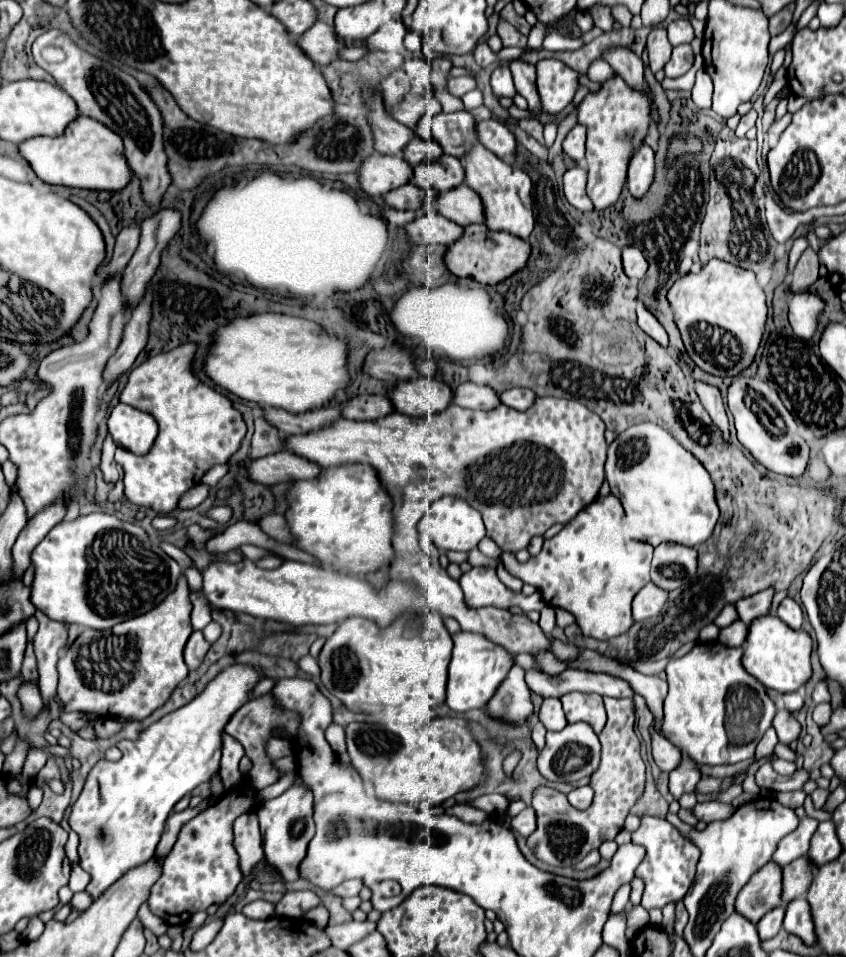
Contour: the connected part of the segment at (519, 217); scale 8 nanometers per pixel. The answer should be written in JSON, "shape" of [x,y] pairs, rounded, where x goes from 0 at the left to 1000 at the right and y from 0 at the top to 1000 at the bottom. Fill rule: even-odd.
{"shape":[[[560,150],[548,161],[548,182],[551,192],[567,203],[567,209],[572,213],[572,234],[582,240],[596,240],[603,242],[617,251],[622,251],[631,238],[631,224],[629,224],[629,190],[626,184],[591,165],[586,165],[579,157],[574,157],[570,150]]]}

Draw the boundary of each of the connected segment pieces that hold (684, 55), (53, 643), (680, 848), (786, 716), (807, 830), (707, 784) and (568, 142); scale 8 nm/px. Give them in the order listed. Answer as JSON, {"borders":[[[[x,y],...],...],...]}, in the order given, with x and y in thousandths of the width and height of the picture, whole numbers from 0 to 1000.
{"borders":[[[[816,46],[799,48],[794,52],[794,61],[785,69],[785,77],[787,77],[787,82],[801,82],[801,79],[811,77],[818,71],[818,67],[820,67],[820,56],[818,56]]],[[[47,637],[40,642],[47,656],[40,665],[40,681],[45,688],[45,704],[47,704],[47,725],[52,736],[57,738],[61,734],[61,727],[66,725],[66,715],[69,715],[69,702],[66,702],[66,692],[76,679],[78,665],[80,665],[80,654],[73,650],[59,648],[54,642]]],[[[759,853],[754,867],[747,869],[747,880],[754,884],[761,884],[764,894],[752,907],[752,915],[761,920],[761,934],[759,934],[759,947],[764,951],[771,949],[785,949],[792,943],[801,943],[811,936],[813,928],[820,922],[823,903],[827,897],[827,888],[818,878],[806,874],[792,859],[775,853]]],[[[920,742],[917,744],[917,750],[915,750],[915,761],[917,761],[917,767],[920,767],[920,773],[924,777],[934,777],[939,773],[943,773],[946,769],[946,757],[943,752],[931,744],[931,742]]],[[[957,853],[955,855],[948,855],[946,857],[946,863],[939,869],[934,869],[931,874],[927,874],[922,878],[917,890],[913,892],[913,901],[917,901],[920,905],[929,905],[936,899],[950,894],[955,890],[957,876],[965,869],[965,863],[967,863],[967,857],[962,857]]],[[[839,811],[831,812],[827,817],[825,817],[825,825],[827,825],[831,830],[837,829],[844,829],[844,828],[851,828],[852,825],[852,819],[853,819],[852,813],[842,813]]],[[[681,130],[669,146],[667,146],[667,159],[678,167],[678,169],[690,169],[690,150],[693,150],[693,134],[688,130]]]]}

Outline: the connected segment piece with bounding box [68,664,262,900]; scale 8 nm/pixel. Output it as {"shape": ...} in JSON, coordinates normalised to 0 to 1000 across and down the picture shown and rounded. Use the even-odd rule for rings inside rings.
{"shape":[[[277,694],[262,700],[239,725],[234,725],[225,736],[196,746],[180,759],[175,759],[161,773],[144,773],[137,780],[144,784],[144,792],[139,796],[118,794],[104,809],[97,830],[92,832],[90,840],[85,842],[80,861],[92,871],[92,894],[95,905],[106,913],[106,922],[102,926],[102,932],[109,936],[109,940],[116,940],[118,934],[130,928],[142,915],[147,915],[151,909],[175,901],[184,884],[189,880],[196,855],[201,853],[206,840],[225,830],[234,819],[246,817],[251,811],[258,809],[260,803],[260,769],[265,765],[265,757],[272,752],[272,748],[286,740],[296,729],[296,721],[303,713],[307,713],[307,702],[298,696]]]}

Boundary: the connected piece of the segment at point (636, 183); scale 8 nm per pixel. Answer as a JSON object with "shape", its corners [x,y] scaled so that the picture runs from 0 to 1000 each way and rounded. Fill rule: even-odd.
{"shape":[[[764,150],[752,155],[747,167],[742,169],[742,182],[740,192],[747,205],[757,207],[764,203],[773,186],[773,157]]]}

